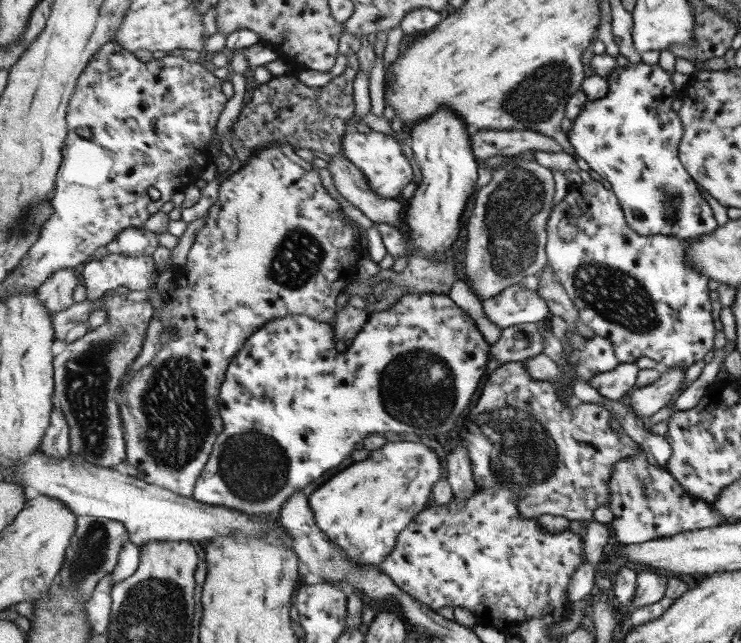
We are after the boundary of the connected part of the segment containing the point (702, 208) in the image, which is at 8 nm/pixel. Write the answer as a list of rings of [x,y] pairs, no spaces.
[[[640,61],[636,64],[629,62],[626,66],[618,65],[606,75],[608,93],[584,103],[568,137],[576,154],[612,185],[611,190],[618,195],[618,202],[624,208],[626,222],[640,236],[663,234],[688,241],[690,238],[696,240],[700,236],[708,236],[716,230],[718,223],[710,204],[699,192],[698,184],[679,159],[684,125],[678,113],[672,109],[672,101],[679,94],[673,85],[672,75],[658,63],[652,65]]]

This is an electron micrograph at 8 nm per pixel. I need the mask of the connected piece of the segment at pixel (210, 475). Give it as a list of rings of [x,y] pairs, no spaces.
[[[408,293],[390,309],[370,315],[370,321],[366,323],[360,334],[348,344],[345,351],[340,353],[336,347],[334,324],[318,321],[308,314],[295,314],[286,318],[274,319],[249,338],[245,348],[234,358],[228,370],[228,378],[224,382],[225,386],[221,392],[221,412],[225,420],[225,430],[218,439],[213,458],[209,461],[201,480],[198,481],[197,492],[194,496],[196,500],[209,505],[236,509],[251,515],[273,515],[278,510],[284,509],[286,501],[290,501],[292,495],[304,490],[308,484],[312,484],[326,472],[338,468],[345,459],[350,458],[352,452],[359,449],[370,434],[410,432],[410,434],[420,434],[420,436],[438,436],[438,434],[448,434],[454,431],[464,410],[476,398],[480,384],[488,372],[488,364],[490,364],[492,345],[486,340],[482,330],[478,328],[476,320],[464,308],[460,308],[449,295],[436,293]]]

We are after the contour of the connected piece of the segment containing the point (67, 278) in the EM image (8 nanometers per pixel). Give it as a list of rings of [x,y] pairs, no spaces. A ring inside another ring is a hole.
[[[66,267],[54,273],[54,276],[38,289],[38,297],[52,311],[52,315],[56,316],[56,313],[68,310],[76,304],[74,292],[80,284],[83,284],[83,277],[78,268]]]

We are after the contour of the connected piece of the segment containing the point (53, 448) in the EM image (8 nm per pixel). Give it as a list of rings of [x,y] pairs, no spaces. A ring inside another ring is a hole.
[[[55,408],[53,421],[49,432],[46,433],[42,450],[51,458],[67,458],[72,454],[72,428],[70,422],[61,408]]]

